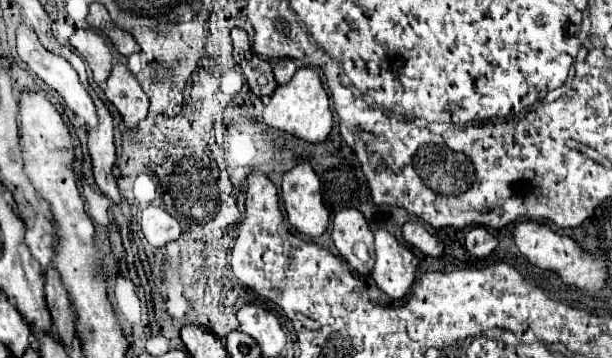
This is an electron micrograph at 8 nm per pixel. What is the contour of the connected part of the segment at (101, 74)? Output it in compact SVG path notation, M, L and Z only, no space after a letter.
M78 29L72 37L70 37L70 45L76 53L80 53L86 63L92 69L94 81L100 85L108 79L108 45L104 43L104 39L92 31L92 29Z

